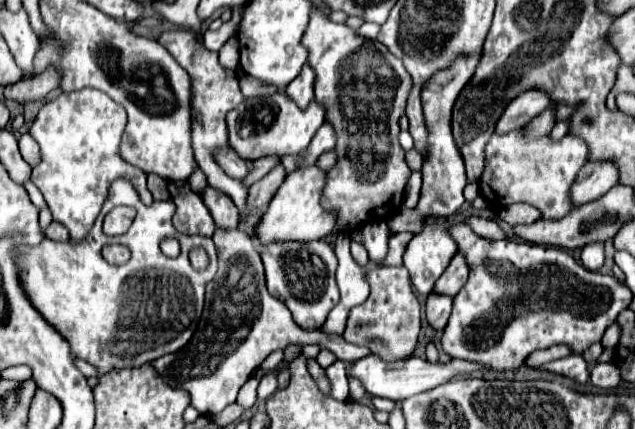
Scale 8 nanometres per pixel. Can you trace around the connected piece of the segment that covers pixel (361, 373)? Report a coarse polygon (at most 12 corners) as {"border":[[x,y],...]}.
{"border":[[377,354],[349,364],[371,396],[401,402],[453,376],[487,370],[417,356],[385,362]]}

